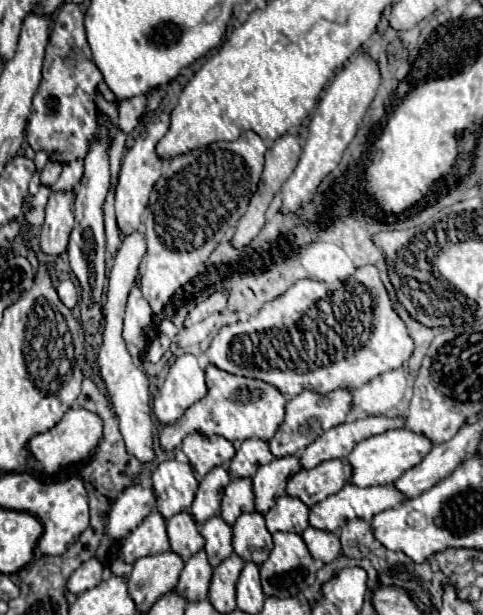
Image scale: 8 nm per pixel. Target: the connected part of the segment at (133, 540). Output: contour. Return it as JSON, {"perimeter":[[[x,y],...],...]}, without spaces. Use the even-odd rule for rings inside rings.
{"perimeter":[[[160,512],[148,514],[138,528],[130,532],[130,536],[124,538],[120,558],[126,562],[134,562],[140,556],[158,554],[170,550],[170,540],[166,534],[166,520]]]}

